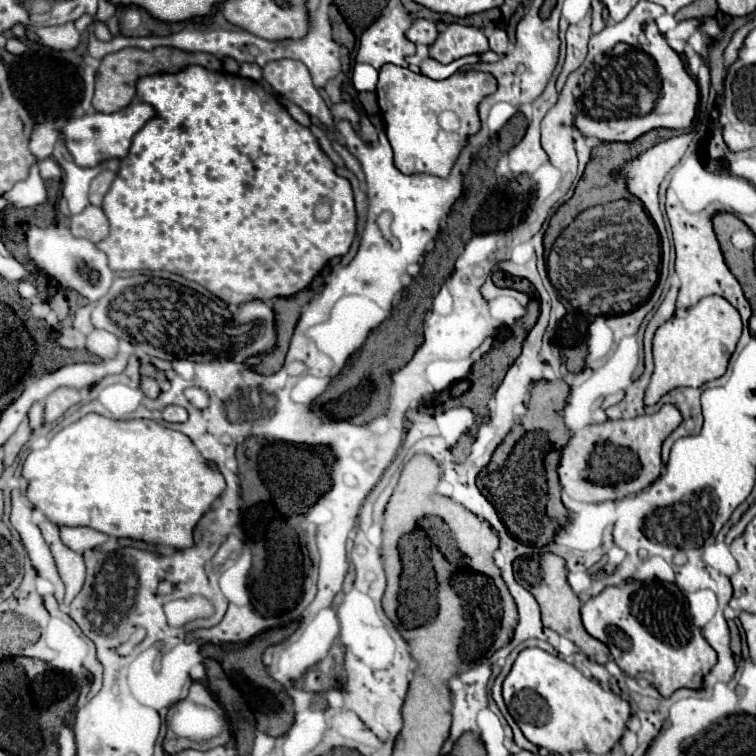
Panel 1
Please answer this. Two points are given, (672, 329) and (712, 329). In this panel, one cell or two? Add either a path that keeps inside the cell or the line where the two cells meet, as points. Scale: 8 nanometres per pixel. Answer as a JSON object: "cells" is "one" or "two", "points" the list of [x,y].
{"cells":"one","points":[[691,330]]}

